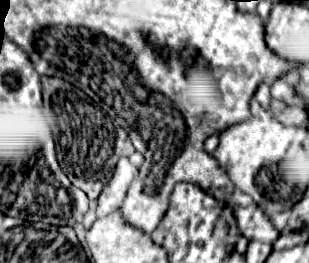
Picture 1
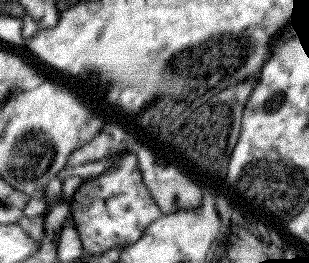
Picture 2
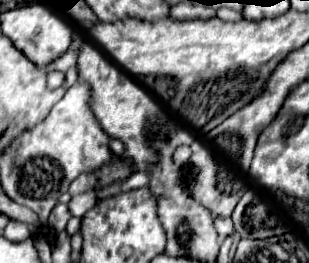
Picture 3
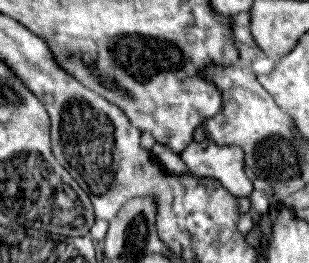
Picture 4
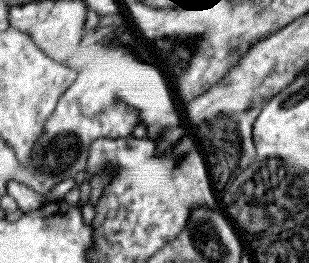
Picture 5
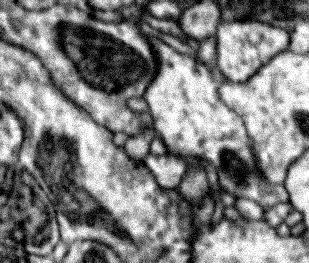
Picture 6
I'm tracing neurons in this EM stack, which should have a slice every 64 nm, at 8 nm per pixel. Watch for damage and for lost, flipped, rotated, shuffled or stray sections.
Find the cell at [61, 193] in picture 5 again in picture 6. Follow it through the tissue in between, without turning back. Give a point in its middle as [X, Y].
[248, 210]

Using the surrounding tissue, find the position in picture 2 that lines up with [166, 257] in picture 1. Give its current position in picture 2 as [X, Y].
[143, 232]

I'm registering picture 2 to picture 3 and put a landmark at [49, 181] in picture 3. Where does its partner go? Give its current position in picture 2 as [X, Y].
[41, 157]

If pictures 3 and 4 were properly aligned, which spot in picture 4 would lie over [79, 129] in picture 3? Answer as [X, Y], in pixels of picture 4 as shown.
[241, 115]

